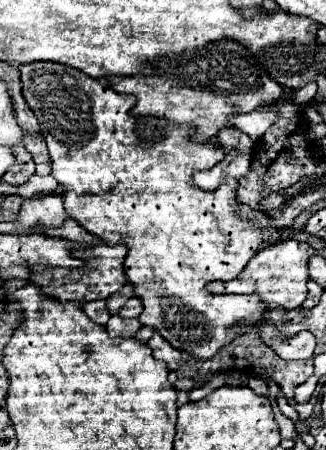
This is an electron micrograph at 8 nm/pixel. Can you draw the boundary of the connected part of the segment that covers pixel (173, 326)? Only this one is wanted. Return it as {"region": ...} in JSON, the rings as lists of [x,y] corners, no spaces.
{"region":[[[30,62],[20,68],[20,76],[24,100],[36,114],[48,144],[52,176],[64,188],[62,198],[68,216],[102,242],[126,244],[128,248],[124,272],[128,282],[136,286],[136,296],[144,306],[138,320],[144,326],[158,330],[174,348],[186,350],[200,360],[212,358],[218,348],[232,340],[232,326],[258,324],[264,312],[258,296],[214,296],[204,288],[210,280],[230,280],[242,272],[244,264],[264,242],[262,222],[238,214],[236,180],[226,180],[214,192],[202,192],[190,182],[194,170],[212,168],[226,156],[226,152],[212,144],[190,144],[190,140],[182,136],[182,128],[174,128],[174,124],[166,120],[132,116],[132,94],[118,94],[94,78],[90,78],[88,84],[88,76],[76,68],[56,62]]]}

